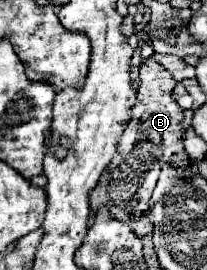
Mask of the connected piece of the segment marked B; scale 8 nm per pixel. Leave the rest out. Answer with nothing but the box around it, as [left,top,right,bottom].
[90,58,190,222]

